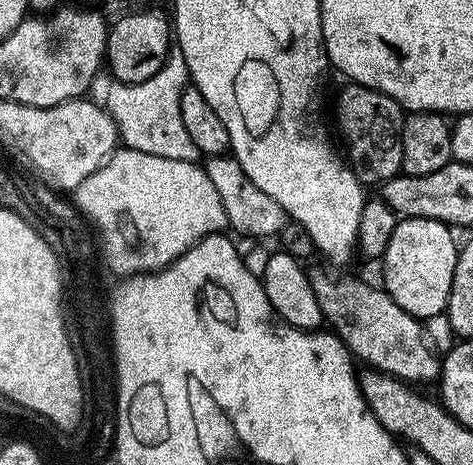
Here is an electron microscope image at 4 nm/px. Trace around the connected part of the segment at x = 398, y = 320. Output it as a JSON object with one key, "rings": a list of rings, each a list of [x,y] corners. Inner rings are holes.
{"rings":[[[329,268],[326,269],[313,269],[309,270],[310,282],[312,283],[312,291],[316,291],[316,299],[320,299],[320,309],[322,311],[322,316],[324,318],[325,324],[329,326],[333,332],[337,333],[339,337],[345,341],[346,345],[350,348],[351,354],[359,362],[365,363],[369,368],[377,369],[379,373],[390,373],[394,377],[399,377],[400,380],[405,381],[407,383],[418,383],[414,381],[434,381],[437,382],[439,380],[440,374],[442,372],[442,362],[440,360],[439,350],[435,349],[432,342],[430,342],[430,337],[426,334],[426,326],[423,324],[419,318],[413,317],[408,311],[404,311],[404,307],[400,307],[394,300],[390,298],[377,284],[369,285],[366,281],[361,281],[358,277],[349,277],[346,274],[346,271],[342,271],[342,273],[337,277],[334,272]]]}

